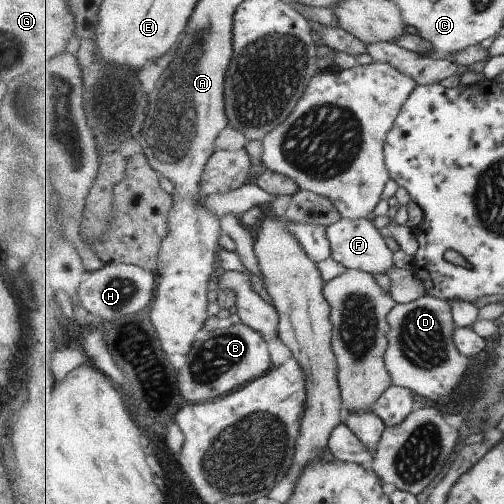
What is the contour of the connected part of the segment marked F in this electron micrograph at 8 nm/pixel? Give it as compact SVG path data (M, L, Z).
M339 220L327 227L327 238L329 238L332 258L349 269L360 269L370 274L387 275L393 270L393 252L387 246L381 229L375 228L371 220Z

